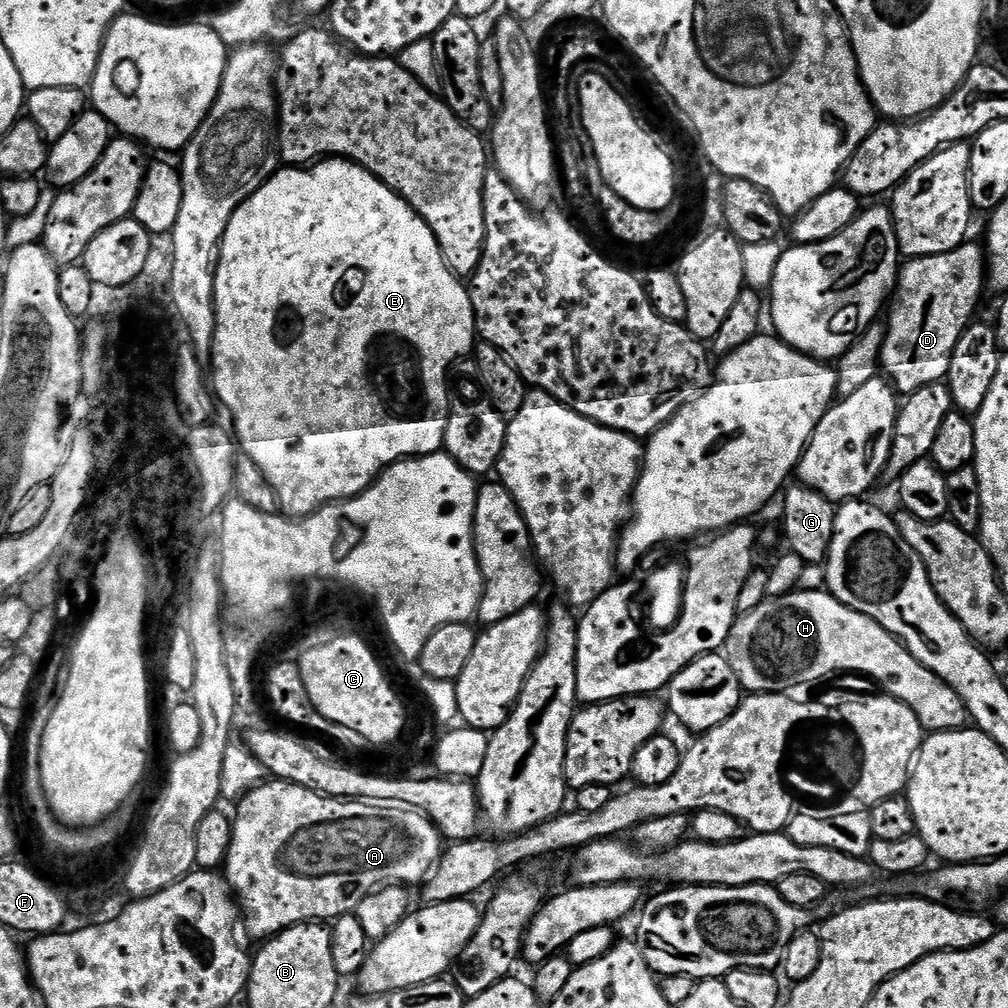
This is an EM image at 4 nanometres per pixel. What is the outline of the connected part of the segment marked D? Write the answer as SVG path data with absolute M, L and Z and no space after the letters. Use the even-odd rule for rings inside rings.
M972 243L959 244L946 254L913 256L903 261L895 296L887 309L880 355L883 375L897 393L917 392L922 386L939 384L947 377L954 346L973 323L980 291L986 288L986 252L981 245L979 248Z

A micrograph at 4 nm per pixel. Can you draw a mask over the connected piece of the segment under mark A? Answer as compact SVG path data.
M272 778L241 796L235 808L232 841L222 872L238 897L252 938L271 938L295 924L331 922L338 916L355 913L358 902L381 886L423 885L440 860L442 835L439 828L425 812L397 800L387 806L366 800L338 800Z

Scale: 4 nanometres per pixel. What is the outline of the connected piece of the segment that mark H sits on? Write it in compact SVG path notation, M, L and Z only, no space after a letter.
M797 590L795 592L788 592L785 596L774 596L763 600L758 606L754 606L754 610L737 615L734 626L728 635L728 641L724 643L722 652L723 655L728 657L728 661L734 670L734 674L738 674L738 682L740 683L741 689L748 694L784 690L787 689L784 688L787 684L808 684L811 680L820 680L823 676L834 675L835 672L861 672L862 675L869 676L872 680L877 680L877 682L884 687L881 689L883 689L887 695L892 696L895 700L900 700L906 706L910 706L910 710L914 710L914 714L918 714L918 722L924 727L925 733L953 732L956 728L965 727L970 720L966 706L962 702L962 698L958 698L958 694L954 694L954 690L950 686L946 686L946 682L942 682L938 678L938 674L934 674L926 666L922 666L922 662L918 662L918 658L911 656L907 648L905 648L895 636L891 636L891 634L889 634L882 626L878 626L878 622L874 622L866 614L862 614L858 610L854 610L842 602L838 602L836 597L827 590Z

